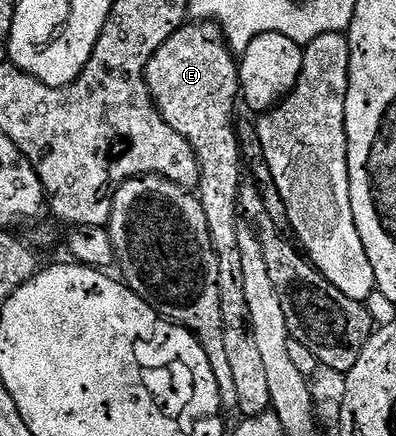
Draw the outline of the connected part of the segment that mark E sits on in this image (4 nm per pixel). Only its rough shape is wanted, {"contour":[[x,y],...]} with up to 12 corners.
{"contour":[[188,22],[144,67],[200,163],[198,195],[241,417],[271,409],[246,310],[240,65]]}

